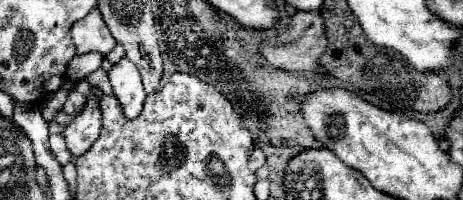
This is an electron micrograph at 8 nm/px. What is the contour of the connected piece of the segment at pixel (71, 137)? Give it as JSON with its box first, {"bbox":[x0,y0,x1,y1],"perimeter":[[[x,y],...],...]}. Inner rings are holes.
{"bbox":[64,96,102,156],"perimeter":[[[86,96],[86,104],[78,112],[78,116],[64,128],[64,140],[68,150],[74,156],[84,154],[92,146],[92,142],[98,138],[102,130],[102,112],[98,104],[98,96]]]}

